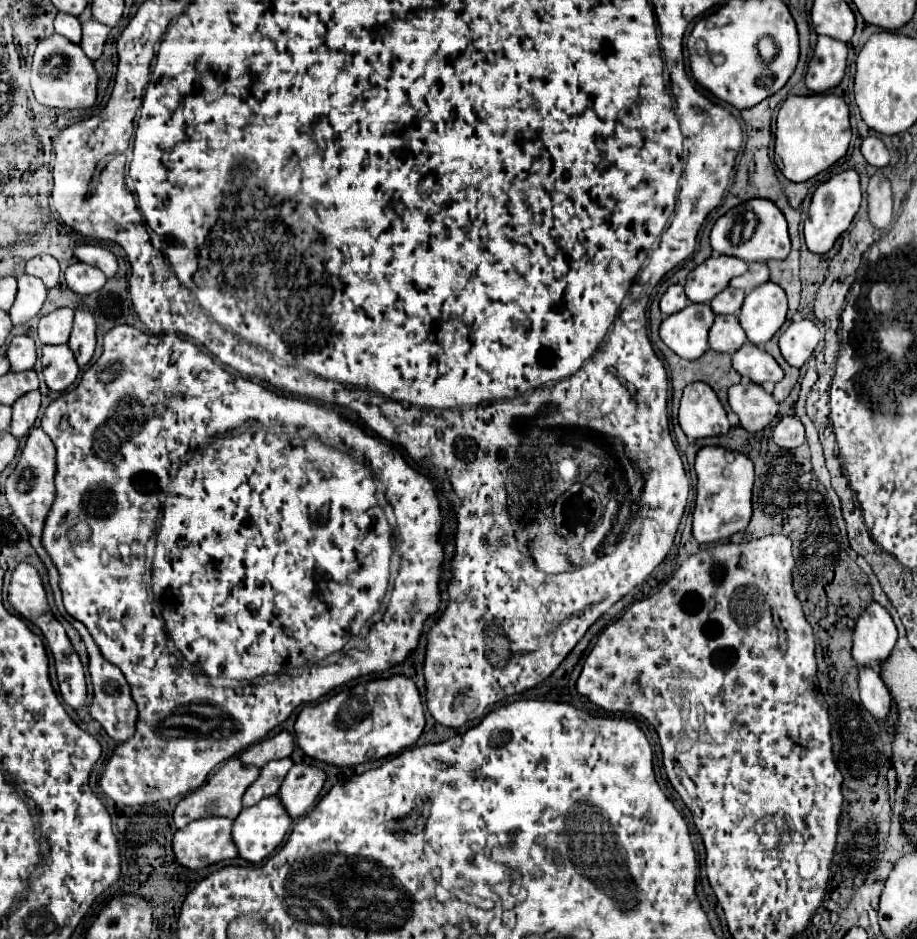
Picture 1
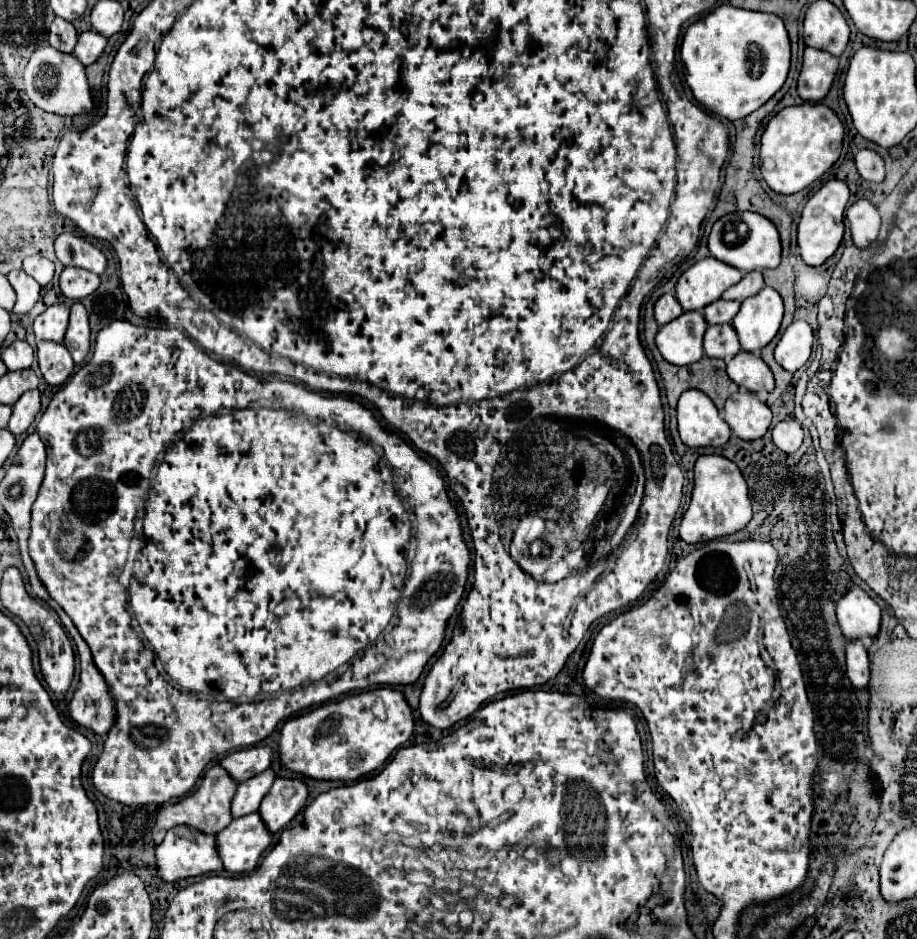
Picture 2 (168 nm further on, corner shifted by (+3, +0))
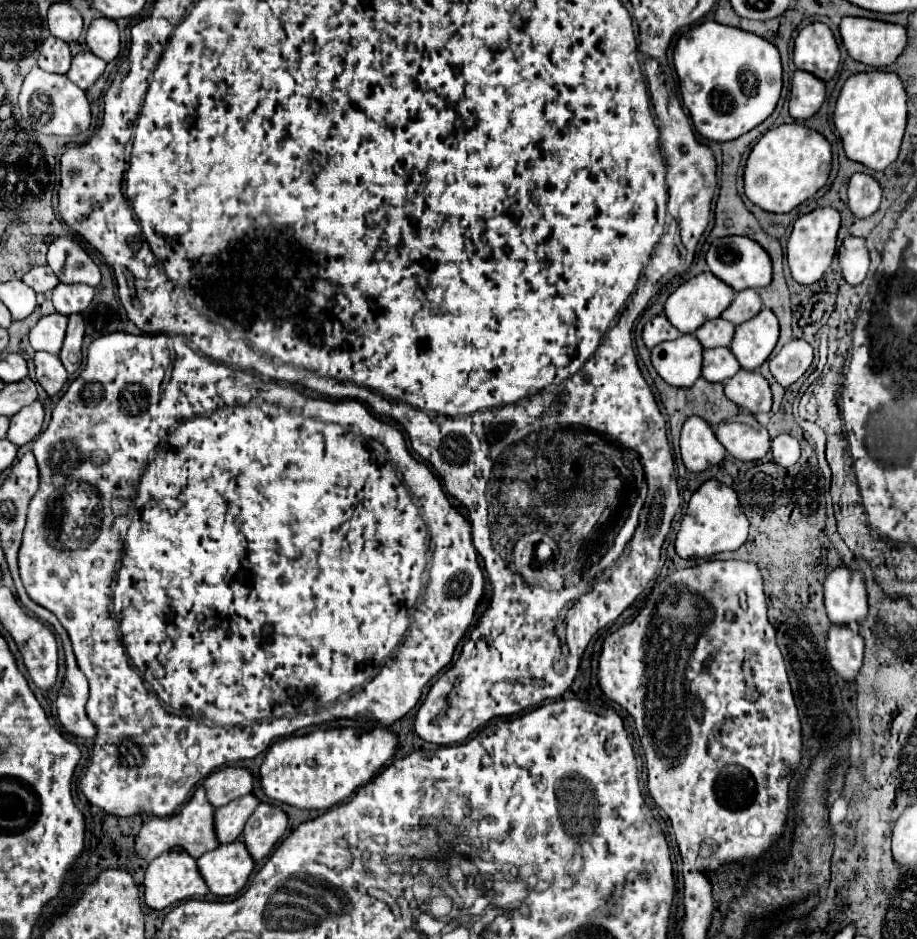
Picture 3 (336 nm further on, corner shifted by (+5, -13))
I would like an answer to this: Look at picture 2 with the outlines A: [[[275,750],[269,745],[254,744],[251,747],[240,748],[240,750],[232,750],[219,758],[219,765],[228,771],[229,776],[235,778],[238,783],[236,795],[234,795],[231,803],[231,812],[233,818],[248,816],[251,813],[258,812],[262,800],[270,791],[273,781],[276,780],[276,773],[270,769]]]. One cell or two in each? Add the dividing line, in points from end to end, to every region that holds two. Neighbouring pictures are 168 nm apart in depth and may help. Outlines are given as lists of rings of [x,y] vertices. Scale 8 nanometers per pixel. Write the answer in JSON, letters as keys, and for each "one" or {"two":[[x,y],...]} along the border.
{"A":{"two":[[269,768],[265,768],[238,784]]}}

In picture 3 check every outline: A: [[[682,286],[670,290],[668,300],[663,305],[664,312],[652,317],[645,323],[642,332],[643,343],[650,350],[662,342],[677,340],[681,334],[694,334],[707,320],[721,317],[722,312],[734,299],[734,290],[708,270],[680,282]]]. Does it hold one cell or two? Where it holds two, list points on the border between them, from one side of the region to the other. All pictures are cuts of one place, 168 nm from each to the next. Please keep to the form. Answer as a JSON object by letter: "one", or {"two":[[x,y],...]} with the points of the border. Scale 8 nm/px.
{"A":{"two":[[663,313],[671,323],[681,333]]}}

